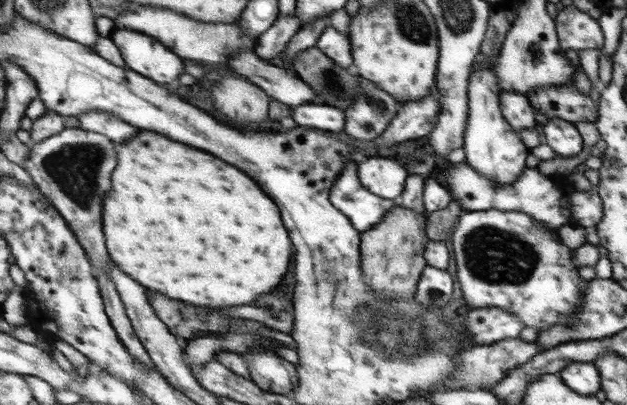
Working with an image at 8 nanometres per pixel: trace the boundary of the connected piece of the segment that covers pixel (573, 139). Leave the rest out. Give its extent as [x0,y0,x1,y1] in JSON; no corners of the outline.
[540,118,582,158]

